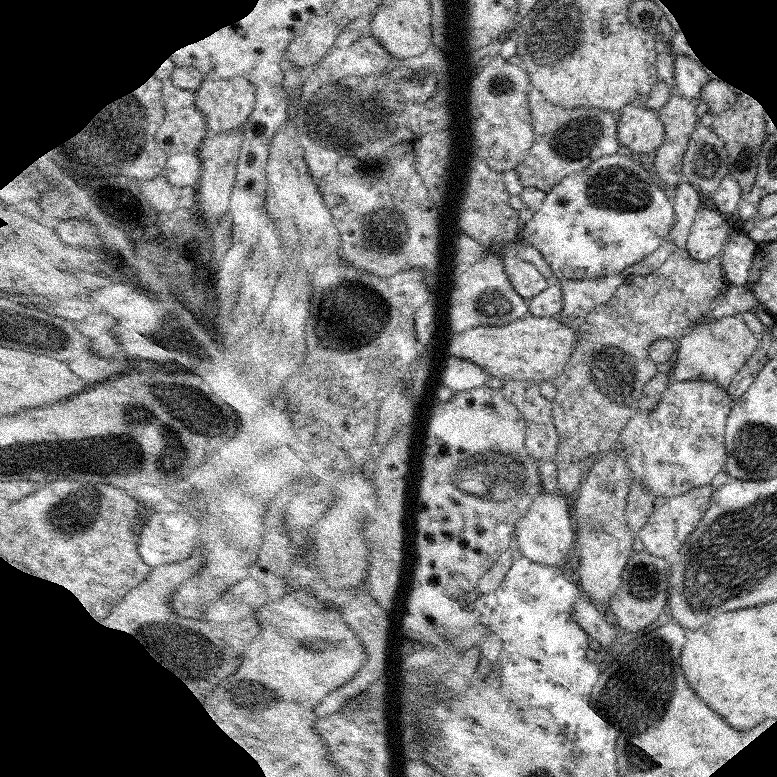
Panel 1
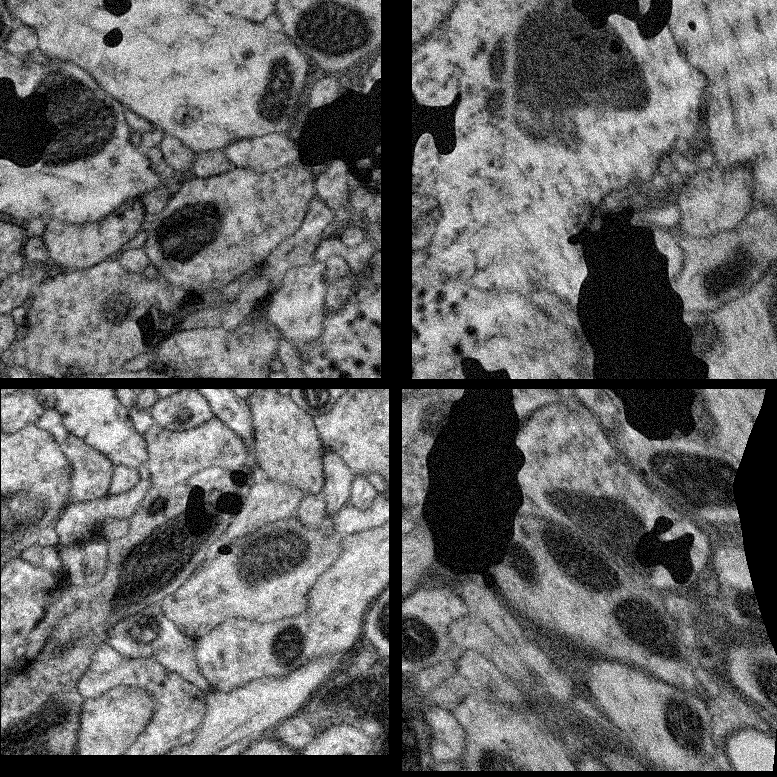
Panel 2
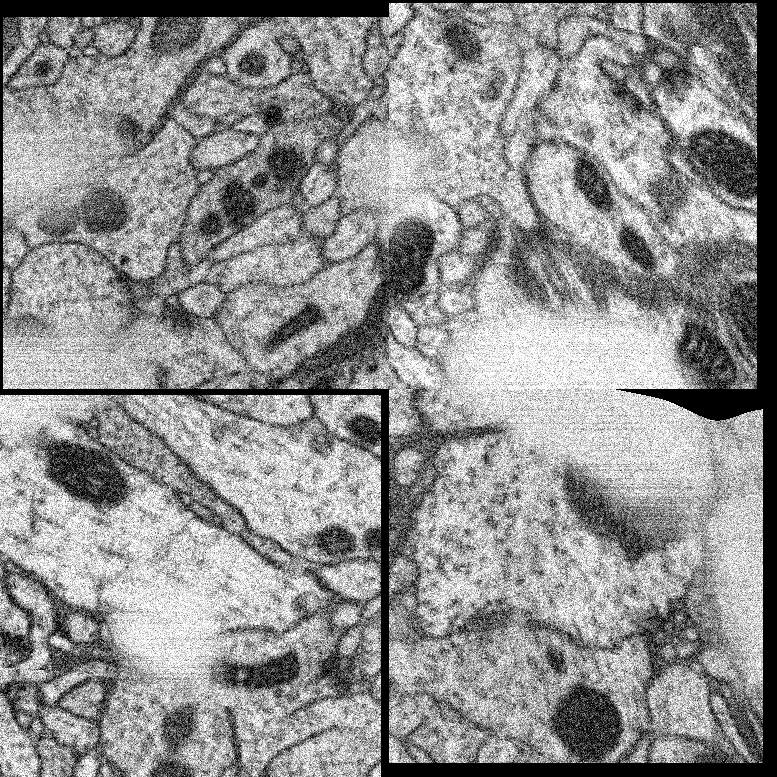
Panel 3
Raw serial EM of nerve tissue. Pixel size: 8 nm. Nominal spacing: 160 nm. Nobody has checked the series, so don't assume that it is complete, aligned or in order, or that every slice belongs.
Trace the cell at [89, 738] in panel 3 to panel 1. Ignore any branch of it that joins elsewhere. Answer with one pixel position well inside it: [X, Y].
[707, 238]

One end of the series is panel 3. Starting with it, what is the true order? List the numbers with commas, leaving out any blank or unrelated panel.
3, 2, 1

